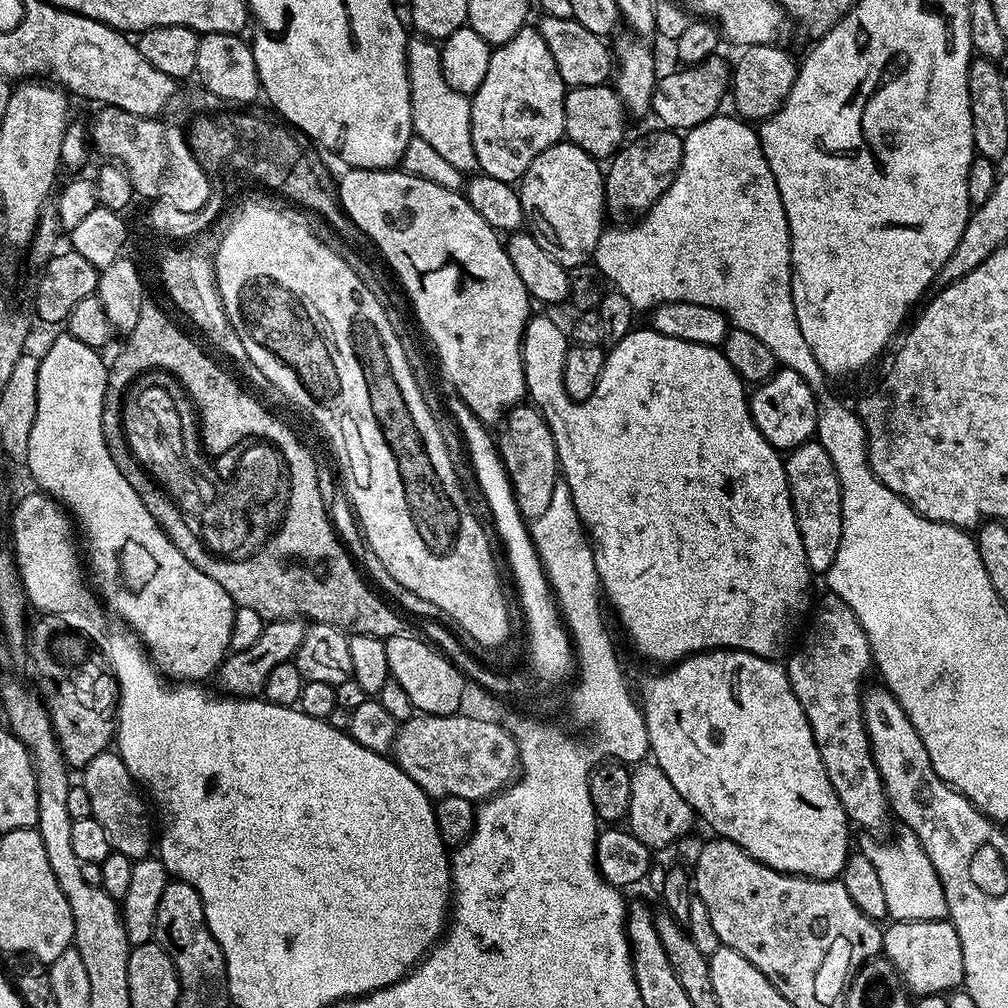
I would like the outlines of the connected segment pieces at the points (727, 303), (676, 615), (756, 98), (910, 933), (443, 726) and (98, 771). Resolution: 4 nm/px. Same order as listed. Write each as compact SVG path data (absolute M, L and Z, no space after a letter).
M714 115L706 122L687 129L684 136L682 162L670 190L666 190L666 194L662 194L662 198L658 198L658 202L639 222L633 223L631 226L612 226L616 228L609 227L601 232L594 253L594 263L598 271L604 275L605 281L615 291L621 292L626 298L632 300L633 309L651 310L656 305L666 302L698 302L702 306L716 308L719 312L723 312L735 327L754 334L754 338L760 339L769 350L774 350L776 361L783 367L794 370L794 374L802 374L806 383L811 385L814 382L825 382L826 377L822 366L818 366L818 358L814 358L814 350L810 350L806 338L802 338L802 326L798 326L798 314L794 310L794 298L792 297L792 243L790 242L788 219L786 210L782 206L782 198L778 194L778 186L774 182L774 174L766 162L766 154L762 154L757 129L751 123L745 122L735 115L724 115Z
M533 315L524 331L526 396L544 415L544 420L554 434L562 480L570 486L572 501L590 537L603 595L607 603L608 600L612 603L612 608L616 611L629 642L636 647L637 654L660 664L656 666L671 666L688 656L696 655L697 652L713 650L749 652L767 660L779 661L789 655L798 633L805 627L806 617L813 603L808 591L811 590L814 580L814 573L808 568L806 550L802 546L802 538L796 525L788 479L784 473L784 460L781 453L773 448L772 443L758 430L752 412L748 409L750 396L746 391L745 381L740 379L734 366L726 362L719 347L702 346L686 342L682 338L666 338L666 334L653 332L648 326L639 328L628 332L626 338L611 345L610 351L604 357L604 373L602 378L598 378L594 394L590 394L588 400L579 402L571 400L566 394L566 386L562 386L564 359L570 347L565 329L560 329L548 316Z
M763 44L750 46L739 53L740 61L734 64L730 72L730 104L732 100L737 117L748 122L763 122L784 107L784 99L796 81L798 60L780 47L776 44Z
M897 920L887 927L883 929L883 959L889 960L894 970L898 970L913 997L939 996L963 985L962 942L951 920Z
M413 714L397 727L391 755L430 798L453 796L483 802L517 779L520 752L511 731L492 720L464 715Z
M109 750L90 758L82 776L86 794L90 794L92 816L102 825L102 830L106 830L112 851L125 855L133 862L148 858L154 848L152 816L148 813L150 804L130 770L126 770L126 762L122 762L119 752Z

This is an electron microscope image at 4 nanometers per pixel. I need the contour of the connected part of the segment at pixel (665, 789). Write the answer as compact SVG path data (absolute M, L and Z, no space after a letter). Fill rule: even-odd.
M655 762L647 763L631 773L626 828L634 838L638 838L638 842L642 842L647 848L659 850L674 843L679 836L687 834L688 827L691 826L692 820L694 821L694 813L686 798L682 798L682 794L674 790L674 782L666 778L664 771Z

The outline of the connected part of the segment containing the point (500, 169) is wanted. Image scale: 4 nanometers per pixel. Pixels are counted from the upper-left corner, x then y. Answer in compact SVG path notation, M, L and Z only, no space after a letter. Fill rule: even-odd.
M522 27L510 42L493 47L486 79L470 100L476 168L498 182L515 185L521 180L542 150L565 139L565 91L562 74L554 66L554 54L550 54L539 27Z

